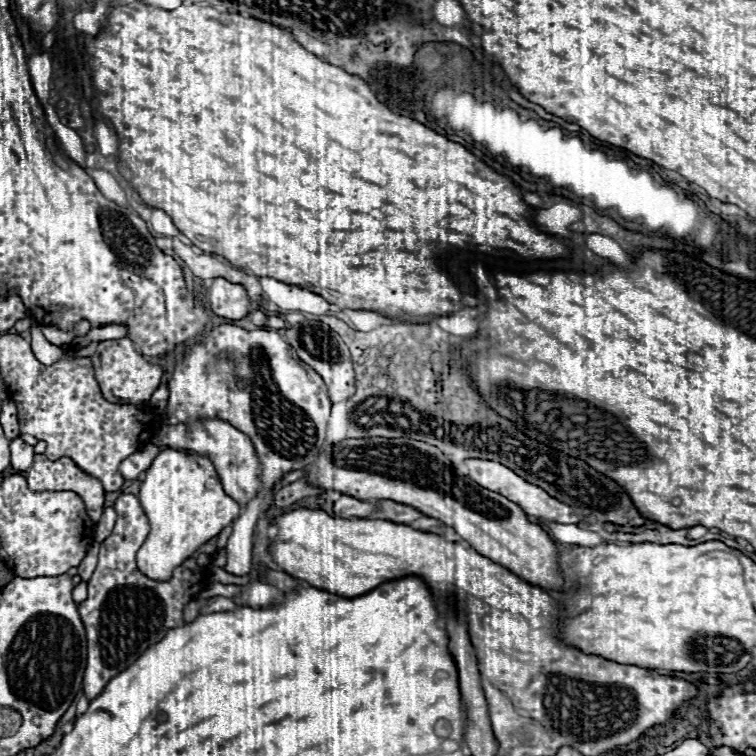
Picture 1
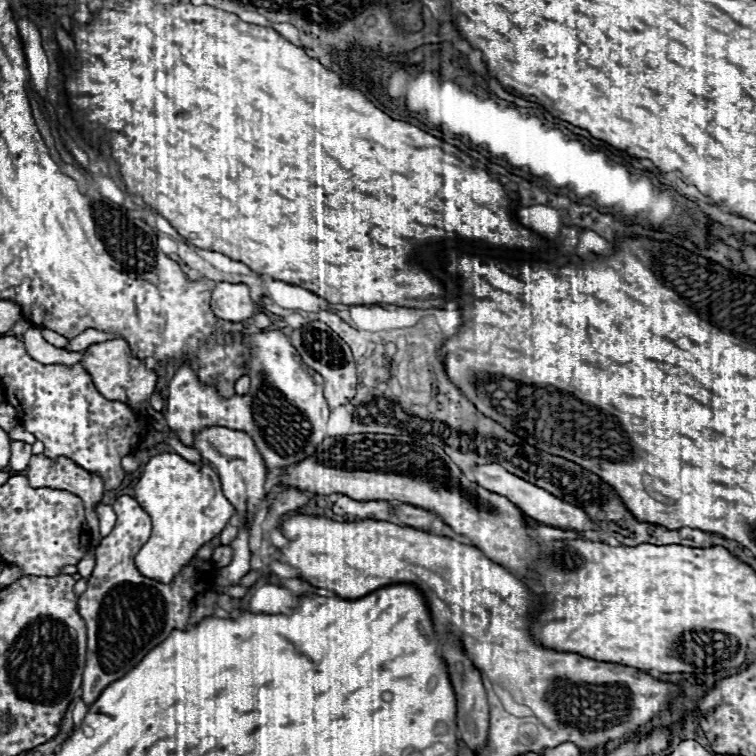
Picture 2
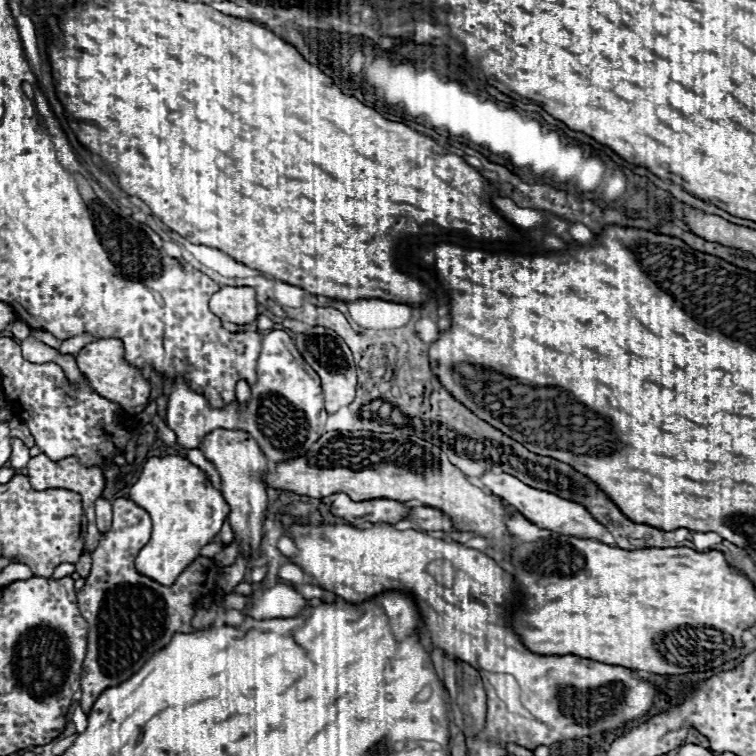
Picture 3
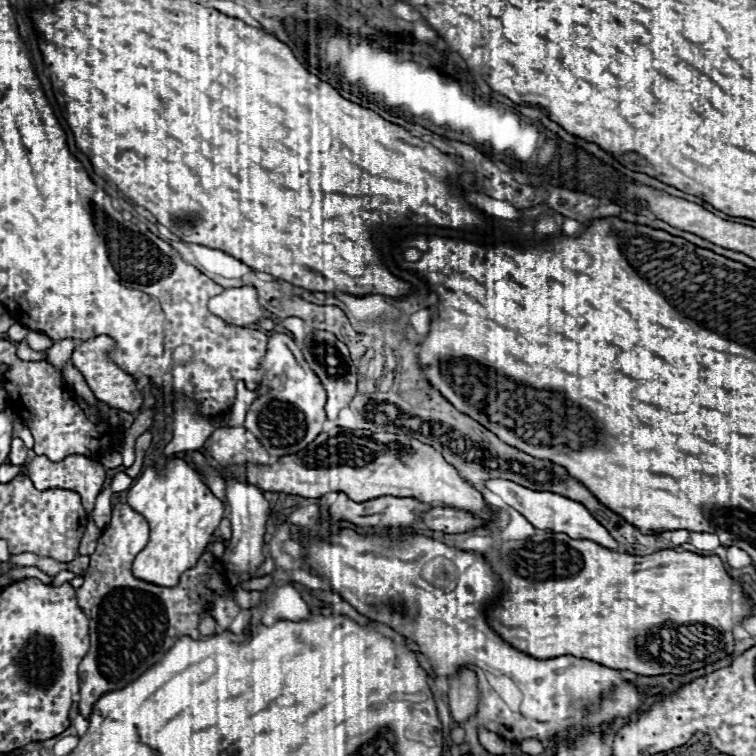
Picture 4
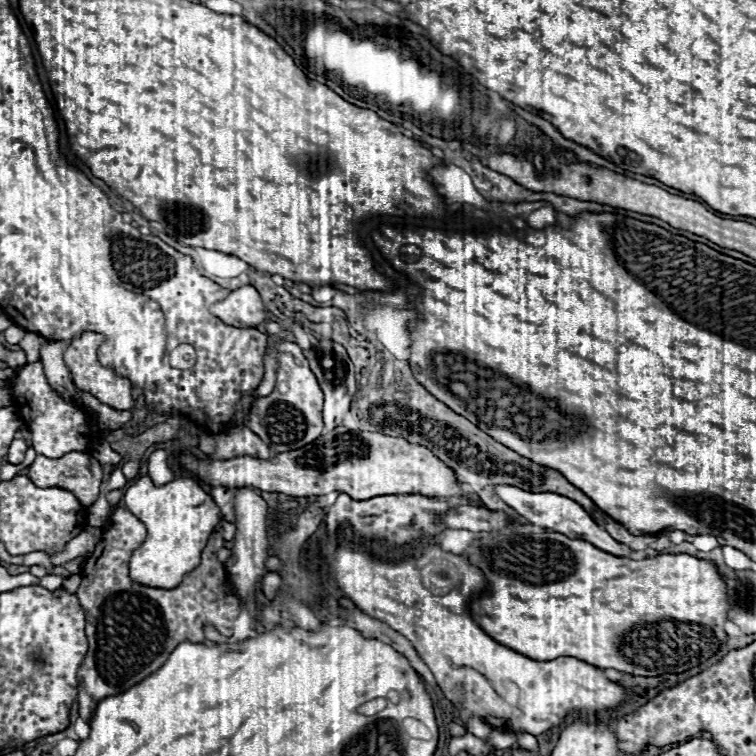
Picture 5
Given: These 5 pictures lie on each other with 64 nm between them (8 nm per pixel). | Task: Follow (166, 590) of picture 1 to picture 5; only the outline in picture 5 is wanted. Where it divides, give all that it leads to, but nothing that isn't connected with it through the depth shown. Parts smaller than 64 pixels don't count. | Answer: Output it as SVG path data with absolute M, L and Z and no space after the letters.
M126 508L113 510L102 540L96 550L86 558L82 570L82 584L78 588L80 606L86 614L86 636L90 642L84 664L78 668L80 680L80 718L90 722L96 704L130 686L142 682L154 670L158 670L176 644L184 640L208 644L204 638L204 626L212 624L224 636L232 636L232 624L242 610L240 600L230 590L225 565L216 558L216 552L224 546L224 538L216 530L210 536L201 555L198 568L188 572L180 586L172 590L150 588L130 580L128 560L136 548L144 542L146 528Z

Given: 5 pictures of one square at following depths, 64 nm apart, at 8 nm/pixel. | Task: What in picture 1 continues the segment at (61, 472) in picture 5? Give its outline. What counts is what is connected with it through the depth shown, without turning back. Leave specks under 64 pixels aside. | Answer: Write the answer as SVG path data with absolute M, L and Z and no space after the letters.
M44 454L34 456L32 468L26 472L26 480L32 492L54 492L72 490L76 492L88 510L88 516L98 522L104 510L104 490L102 484L82 472L70 458L48 460Z

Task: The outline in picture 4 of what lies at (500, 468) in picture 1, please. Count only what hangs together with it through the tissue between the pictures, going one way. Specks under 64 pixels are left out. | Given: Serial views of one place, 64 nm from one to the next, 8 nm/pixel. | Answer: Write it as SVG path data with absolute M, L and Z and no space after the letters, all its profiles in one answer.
M500 478L486 480L486 488L490 488L494 494L498 494L508 506L514 506L538 530L562 532L562 534L568 534L570 538L576 538L576 540L592 540L592 542L598 542L604 548L620 550L618 542L608 534L608 530L602 524L598 524L594 520L594 516L580 502L568 500L568 498L554 494L554 492L536 492L536 490L524 488L516 482L512 482L512 480L500 480Z

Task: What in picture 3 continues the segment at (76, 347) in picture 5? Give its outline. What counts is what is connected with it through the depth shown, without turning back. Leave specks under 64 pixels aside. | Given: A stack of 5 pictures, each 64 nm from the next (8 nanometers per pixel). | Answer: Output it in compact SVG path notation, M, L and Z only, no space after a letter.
M102 338L84 346L76 356L78 368L88 378L90 386L106 400L118 402L128 414L138 414L146 408L150 398L150 382L142 376L142 372L130 366L124 358L124 344L118 338Z

